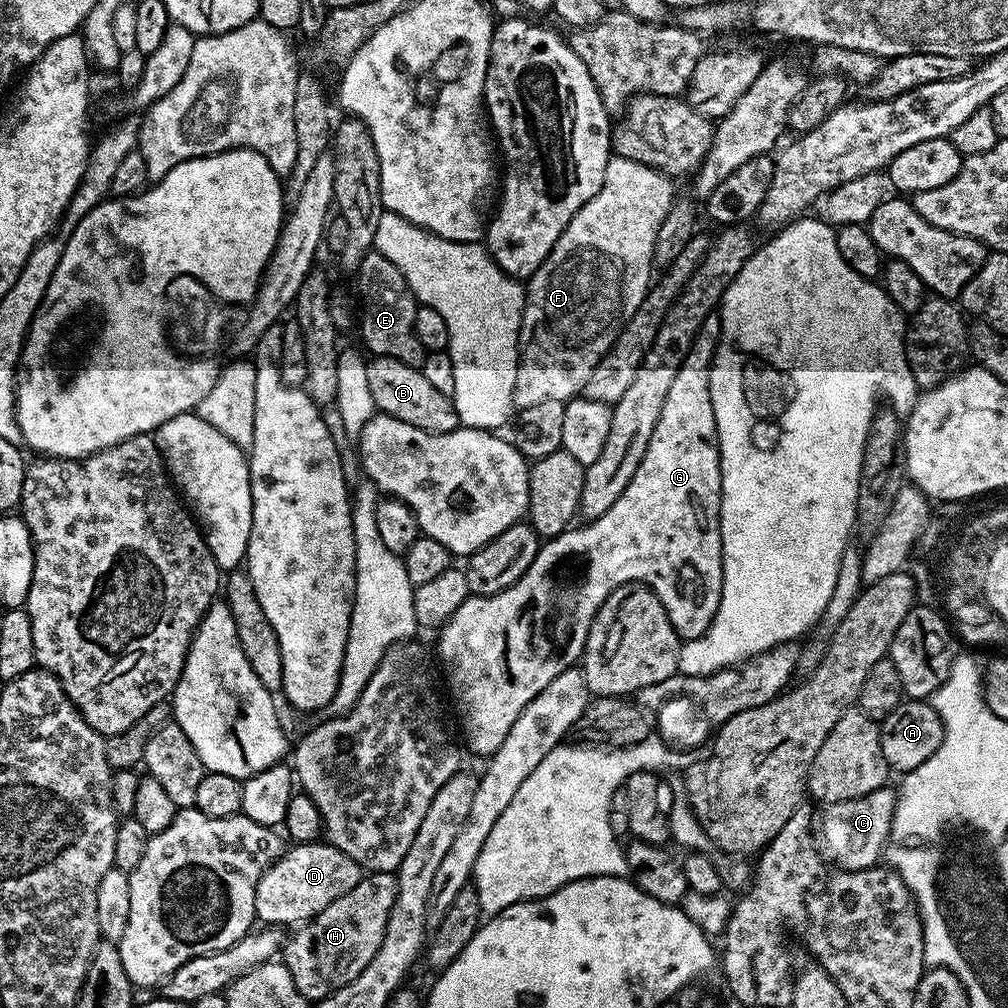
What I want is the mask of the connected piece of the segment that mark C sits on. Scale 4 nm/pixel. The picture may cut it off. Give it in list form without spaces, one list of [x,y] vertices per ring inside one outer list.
[[[885,786],[862,798],[827,805],[821,818],[818,818],[814,834],[820,854],[829,863],[849,872],[875,867],[887,847],[897,795],[893,787]]]

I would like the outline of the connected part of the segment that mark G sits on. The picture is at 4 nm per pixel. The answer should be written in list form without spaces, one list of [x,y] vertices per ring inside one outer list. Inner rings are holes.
[[[713,314],[706,318],[706,322],[702,322],[702,330],[696,336],[695,342],[692,343],[690,354],[686,354],[686,362],[682,362],[682,370],[678,370],[678,374],[674,374],[674,382],[670,386],[670,391],[666,393],[662,414],[658,418],[658,422],[654,426],[654,434],[650,438],[650,446],[646,446],[646,454],[642,458],[638,470],[634,470],[634,478],[630,478],[630,486],[626,486],[626,490],[622,490],[622,498],[618,498],[618,502],[614,502],[614,506],[610,506],[610,510],[606,510],[606,514],[602,514],[597,520],[581,523],[581,528],[569,527],[568,531],[562,535],[545,539],[541,543],[534,562],[530,562],[530,570],[526,570],[526,574],[522,574],[522,578],[518,578],[518,582],[514,582],[514,586],[493,596],[469,595],[468,600],[462,602],[462,606],[458,606],[458,610],[454,610],[454,614],[445,622],[443,628],[439,629],[440,660],[448,667],[448,684],[452,687],[453,694],[460,699],[460,712],[464,715],[465,724],[464,736],[468,739],[469,746],[478,755],[484,756],[483,758],[491,757],[492,753],[498,750],[498,746],[502,746],[502,742],[506,742],[506,734],[510,734],[510,726],[514,726],[514,722],[518,722],[518,714],[522,714],[522,710],[526,710],[526,706],[533,698],[542,690],[546,690],[546,686],[550,686],[550,682],[554,682],[554,678],[558,678],[558,674],[573,667],[583,657],[586,638],[592,625],[594,605],[601,604],[609,594],[618,590],[618,586],[634,583],[646,585],[662,602],[662,606],[670,618],[670,626],[674,626],[681,641],[696,640],[699,636],[704,636],[710,622],[714,622],[714,614],[718,610],[722,598],[722,582],[724,581],[724,559],[722,558],[722,538],[720,537],[720,491],[722,490],[720,443],[716,437],[714,406],[710,402],[710,370],[719,344],[720,317]]]

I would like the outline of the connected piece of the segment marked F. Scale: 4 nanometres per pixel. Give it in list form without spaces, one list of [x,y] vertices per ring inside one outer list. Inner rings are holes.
[[[621,156],[609,159],[606,166],[606,178],[602,182],[602,190],[598,190],[598,194],[594,194],[594,198],[590,198],[590,202],[586,202],[586,206],[582,206],[582,210],[578,210],[578,214],[574,214],[574,218],[570,218],[570,222],[566,226],[566,230],[562,230],[562,238],[558,238],[554,250],[550,250],[550,254],[542,262],[542,266],[538,266],[538,270],[527,281],[524,316],[520,320],[520,365],[512,395],[512,403],[517,409],[534,406],[534,402],[542,402],[546,398],[567,402],[583,393],[586,378],[590,378],[594,366],[598,366],[600,359],[608,353],[610,346],[616,341],[618,334],[634,314],[634,310],[638,310],[638,306],[644,300],[644,295],[648,293],[650,281],[653,279],[651,260],[654,254],[655,239],[658,238],[659,227],[662,226],[663,219],[666,218],[674,201],[672,184],[673,181],[663,172],[654,170],[650,166],[630,162]]]

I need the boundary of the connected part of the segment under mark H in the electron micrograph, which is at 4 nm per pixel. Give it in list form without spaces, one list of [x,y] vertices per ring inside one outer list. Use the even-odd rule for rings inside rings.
[[[368,872],[361,875],[358,886],[342,898],[334,898],[326,910],[322,910],[312,920],[295,929],[287,937],[282,949],[282,962],[294,978],[294,986],[304,995],[305,1000],[324,1000],[342,986],[354,982],[370,958],[378,954],[382,938],[386,934],[386,924],[398,894],[395,872]]]

